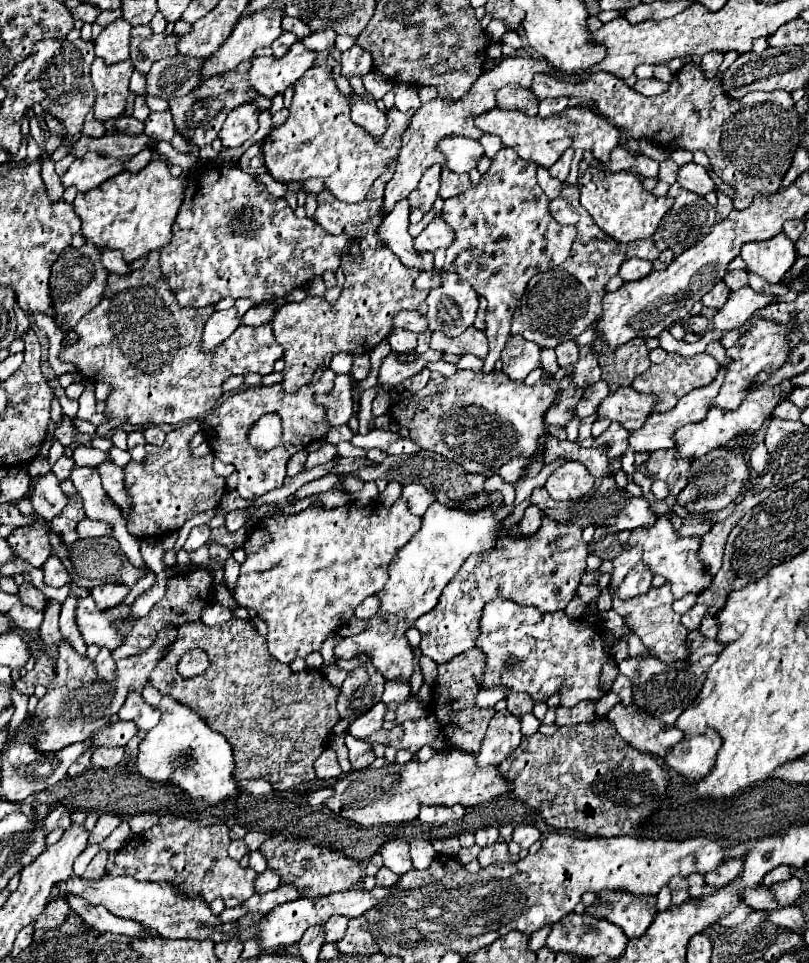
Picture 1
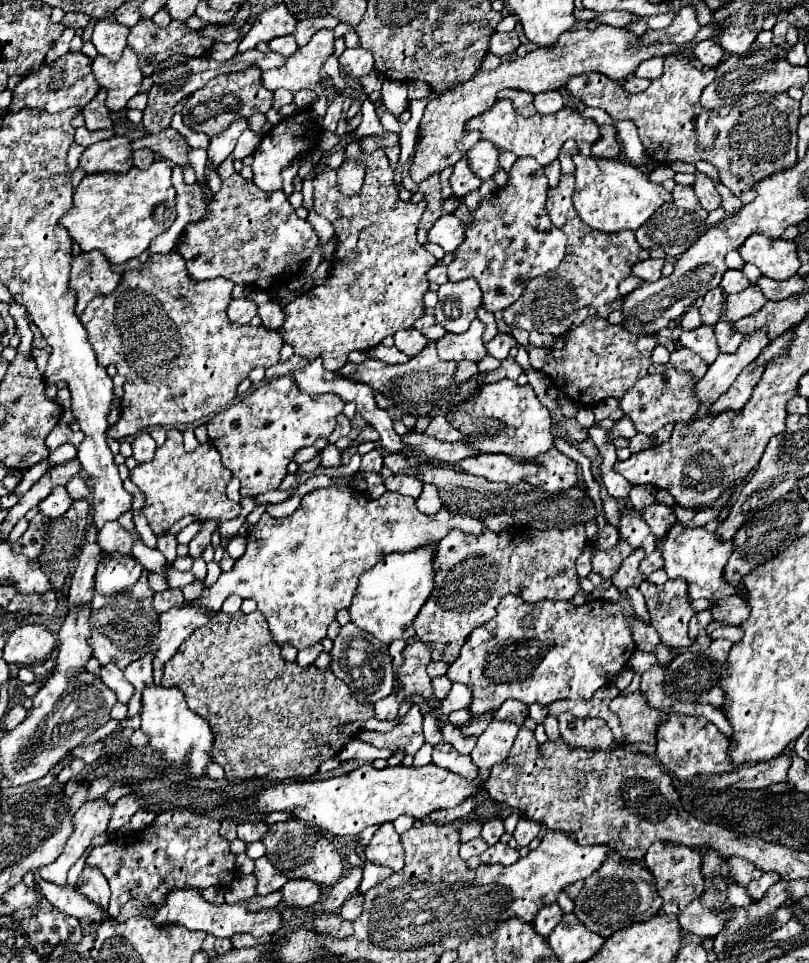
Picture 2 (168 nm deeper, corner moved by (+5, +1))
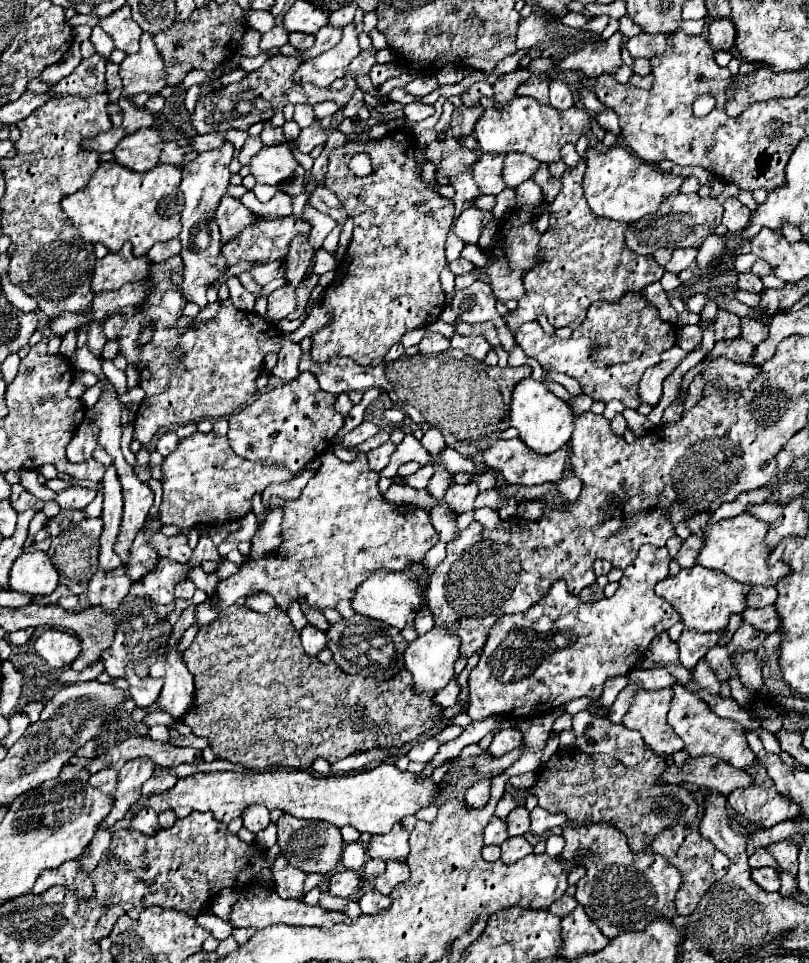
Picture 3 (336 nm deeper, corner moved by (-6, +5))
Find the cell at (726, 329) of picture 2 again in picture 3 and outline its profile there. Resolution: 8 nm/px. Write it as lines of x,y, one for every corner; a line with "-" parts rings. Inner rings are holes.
741,319
741,337
753,345
767,339
767,325
753,321
753,319

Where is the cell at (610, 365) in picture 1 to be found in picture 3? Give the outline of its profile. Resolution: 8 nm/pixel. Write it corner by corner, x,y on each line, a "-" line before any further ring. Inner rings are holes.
635,293
631,297
623,297
619,303
595,301
587,311
585,321
565,341
555,335
547,335
537,321
523,323
513,335
519,347
529,357
537,359
543,369
551,367
577,379
583,393
593,401
607,403
611,399
619,399
625,407
637,409
641,405
637,395
639,379
645,369
661,361
663,351
675,345
675,331
675,325
661,321
659,311
647,303
641,293

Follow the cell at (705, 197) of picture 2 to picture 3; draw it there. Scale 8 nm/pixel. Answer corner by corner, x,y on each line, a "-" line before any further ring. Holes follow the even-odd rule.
727,197
725,203
723,203
723,225
735,233
735,231
741,231
743,225
747,225
747,221
751,219
751,211
739,203
737,197

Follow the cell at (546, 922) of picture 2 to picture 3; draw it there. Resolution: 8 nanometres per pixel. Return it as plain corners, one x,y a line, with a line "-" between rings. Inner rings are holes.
563,895
559,901
555,901
555,903
549,907
549,913
557,915
557,917
565,917
565,915
569,915
575,907
577,907
577,901
575,901
571,895

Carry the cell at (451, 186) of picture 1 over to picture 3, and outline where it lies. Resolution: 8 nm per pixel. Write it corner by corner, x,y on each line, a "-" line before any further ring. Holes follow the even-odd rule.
483,153
473,167
473,179
481,193
501,193
505,189
503,177
503,155
499,153

